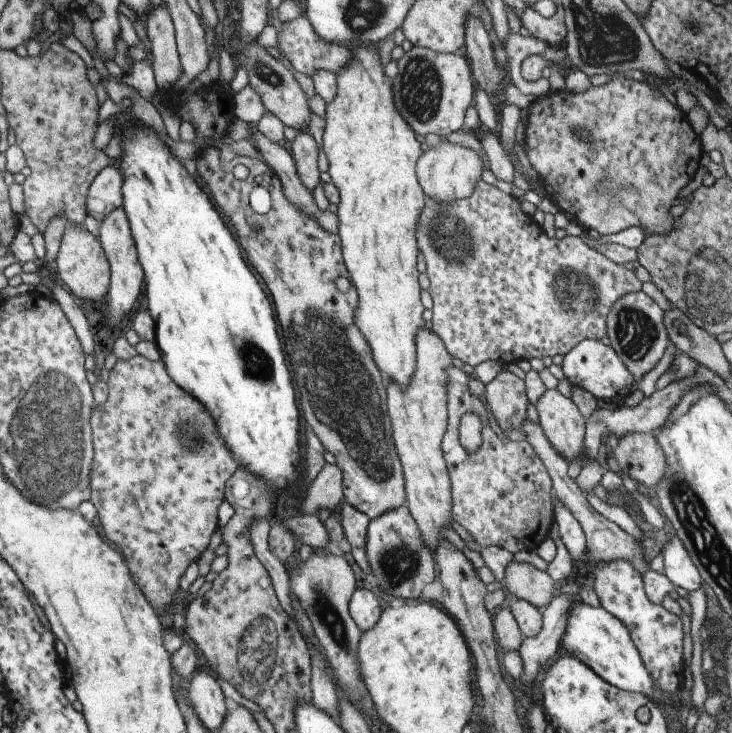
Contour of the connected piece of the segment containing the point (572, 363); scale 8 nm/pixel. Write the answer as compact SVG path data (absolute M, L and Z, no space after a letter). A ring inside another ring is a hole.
M595 339L582 340L575 348L566 353L562 369L566 379L573 387L591 392L597 400L606 398L614 400L615 397L624 400L636 389L638 383L615 354L615 351L609 345Z

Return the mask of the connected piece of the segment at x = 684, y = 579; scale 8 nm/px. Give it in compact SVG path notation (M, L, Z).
M674 536L662 548L666 579L688 592L697 590L703 581L680 538Z

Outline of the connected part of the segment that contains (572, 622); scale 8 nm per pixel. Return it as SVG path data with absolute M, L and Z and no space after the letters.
M575 597L572 611L569 613L567 628L561 639L560 651L568 652L579 659L597 676L618 689L639 693L652 700L660 692L657 683L641 660L640 652L633 644L628 628L602 606L588 606Z

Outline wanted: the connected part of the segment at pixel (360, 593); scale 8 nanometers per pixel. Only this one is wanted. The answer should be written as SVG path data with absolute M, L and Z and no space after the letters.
M356 590L349 603L349 614L361 632L373 628L380 619L383 606L370 590Z

